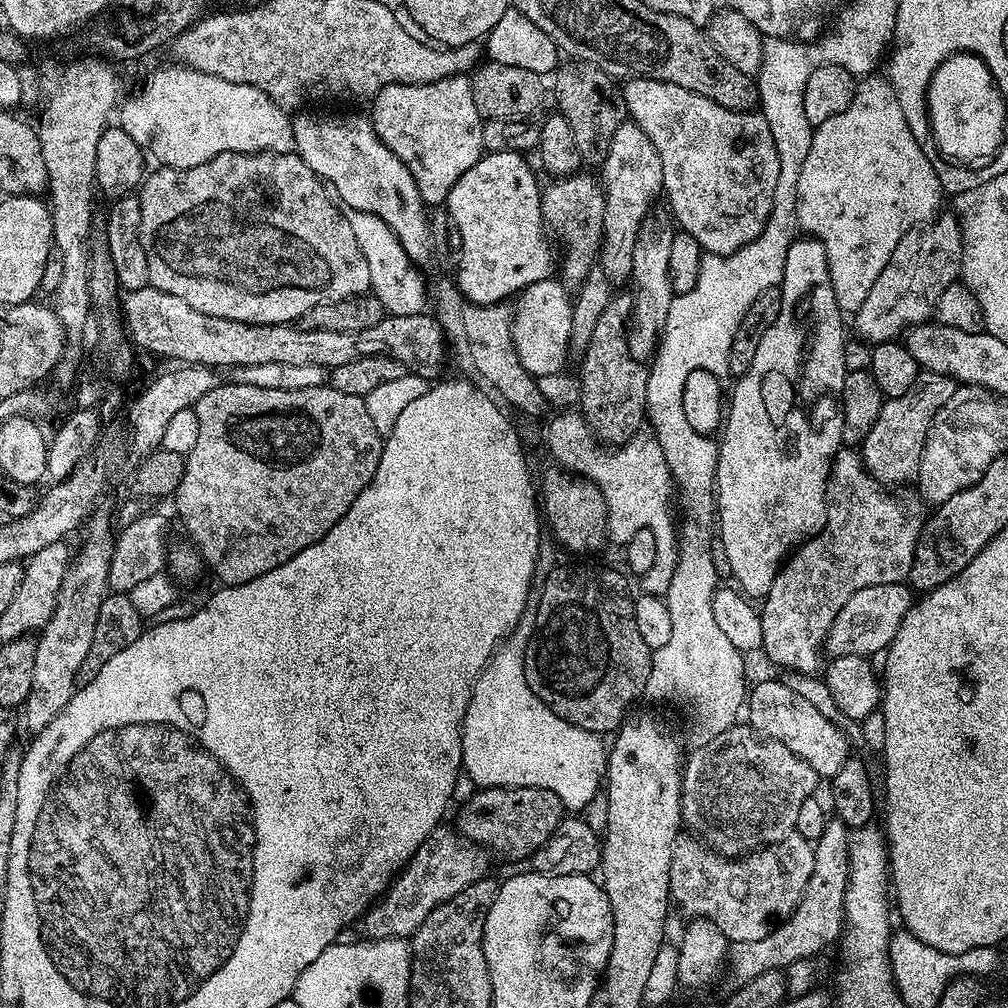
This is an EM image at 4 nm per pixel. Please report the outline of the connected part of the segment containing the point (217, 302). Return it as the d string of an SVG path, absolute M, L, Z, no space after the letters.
M295 151L223 152L202 162L202 166L189 168L160 166L155 170L157 172L147 173L146 179L138 189L142 210L140 237L142 246L146 250L148 282L151 287L166 290L166 294L175 294L176 297L182 298L182 302L194 306L194 310L202 310L202 314L237 320L243 324L292 324L299 321L300 316L306 314L306 310L310 310L310 306L322 306L326 302L342 302L351 296L365 295L371 289L370 268L366 266L366 258L362 258L362 250L358 246L358 240L354 238L354 230L347 215L343 211L339 212L341 209L326 191L320 177L314 174L314 170L310 170L310 166L306 166L304 159L297 156Z

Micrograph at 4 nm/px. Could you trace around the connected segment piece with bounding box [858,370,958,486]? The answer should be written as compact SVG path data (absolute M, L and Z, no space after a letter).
M921 370L918 378L914 378L910 390L906 390L906 394L885 399L878 414L878 422L870 426L870 434L866 434L864 443L858 448L864 467L874 479L885 486L896 486L892 484L916 480L916 471L922 458L922 446L926 446L930 422L934 422L934 414L938 414L942 405L954 398L957 387L957 381L951 376Z

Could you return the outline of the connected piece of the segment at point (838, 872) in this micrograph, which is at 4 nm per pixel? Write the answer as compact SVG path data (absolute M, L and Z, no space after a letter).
M839 818L829 819L824 833L814 841L814 874L790 918L766 934L766 938L758 938L758 942L738 942L729 947L726 968L732 971L737 985L750 982L750 978L758 978L758 974L785 970L799 959L816 958L819 952L839 941L844 930L849 839L848 825Z

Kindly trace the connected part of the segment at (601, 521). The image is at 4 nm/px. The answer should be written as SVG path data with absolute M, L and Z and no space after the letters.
M551 466L542 474L538 490L540 493L540 504L545 523L552 530L553 536L568 550L572 552L592 552L598 549L607 539L608 511L605 508L605 499L595 483L583 477L577 477L567 473L558 466Z

